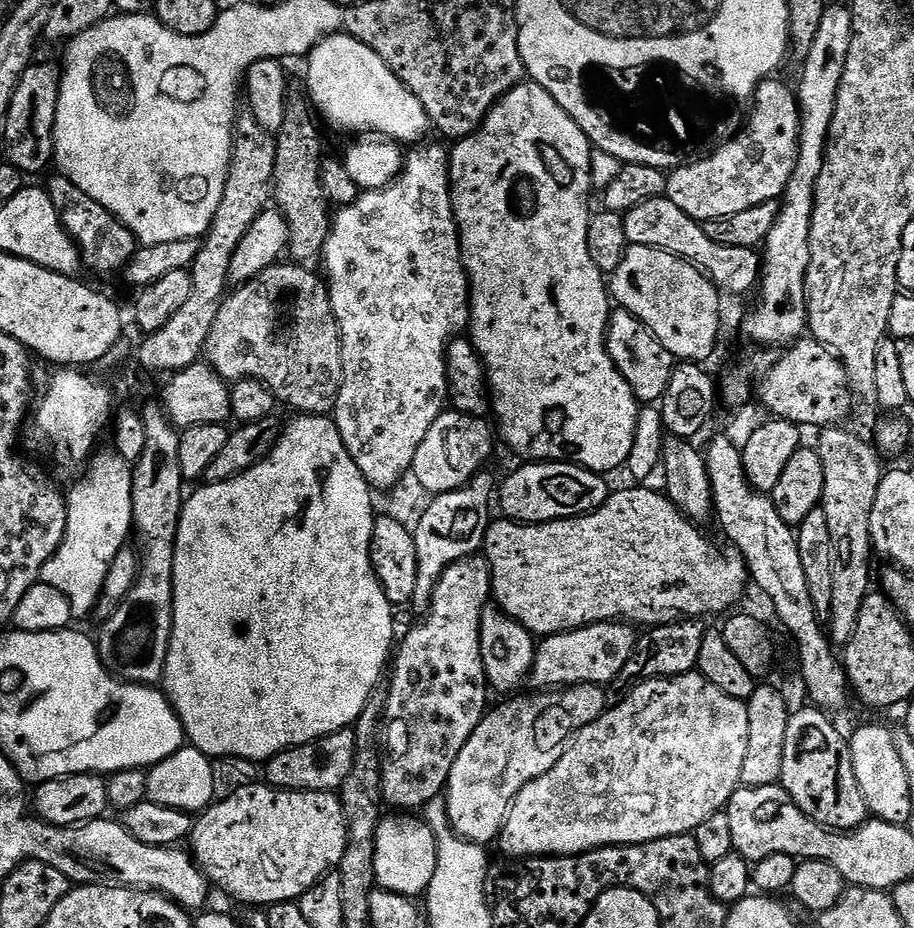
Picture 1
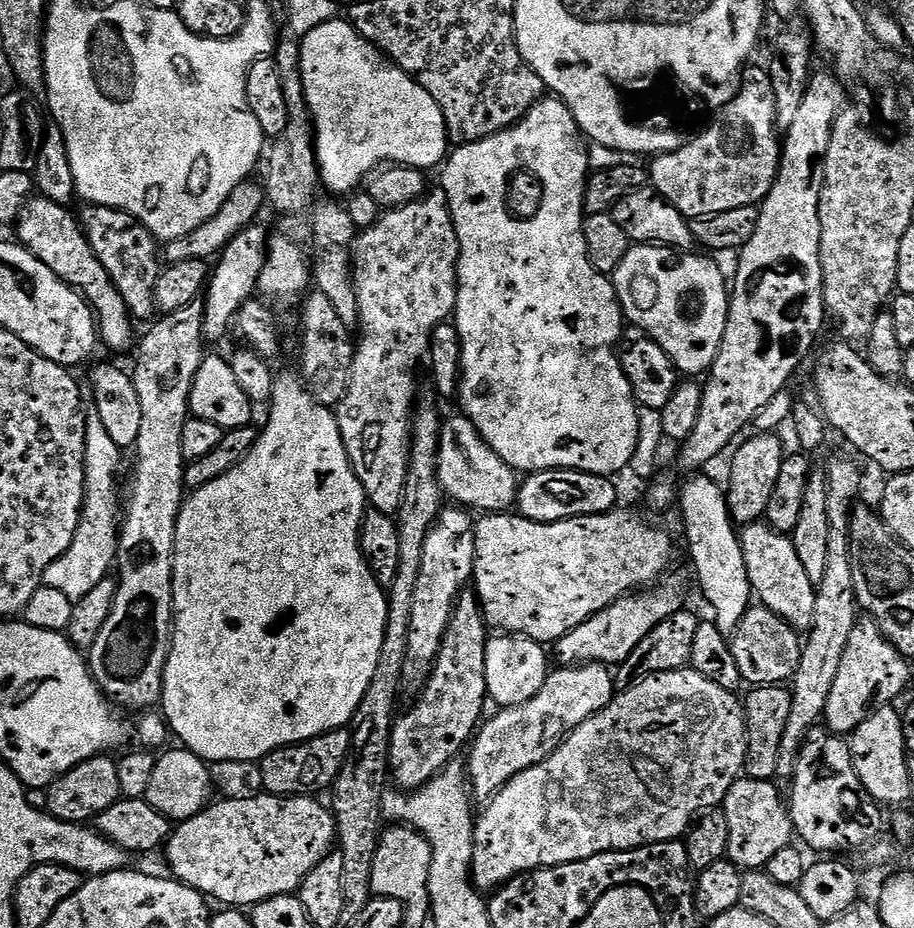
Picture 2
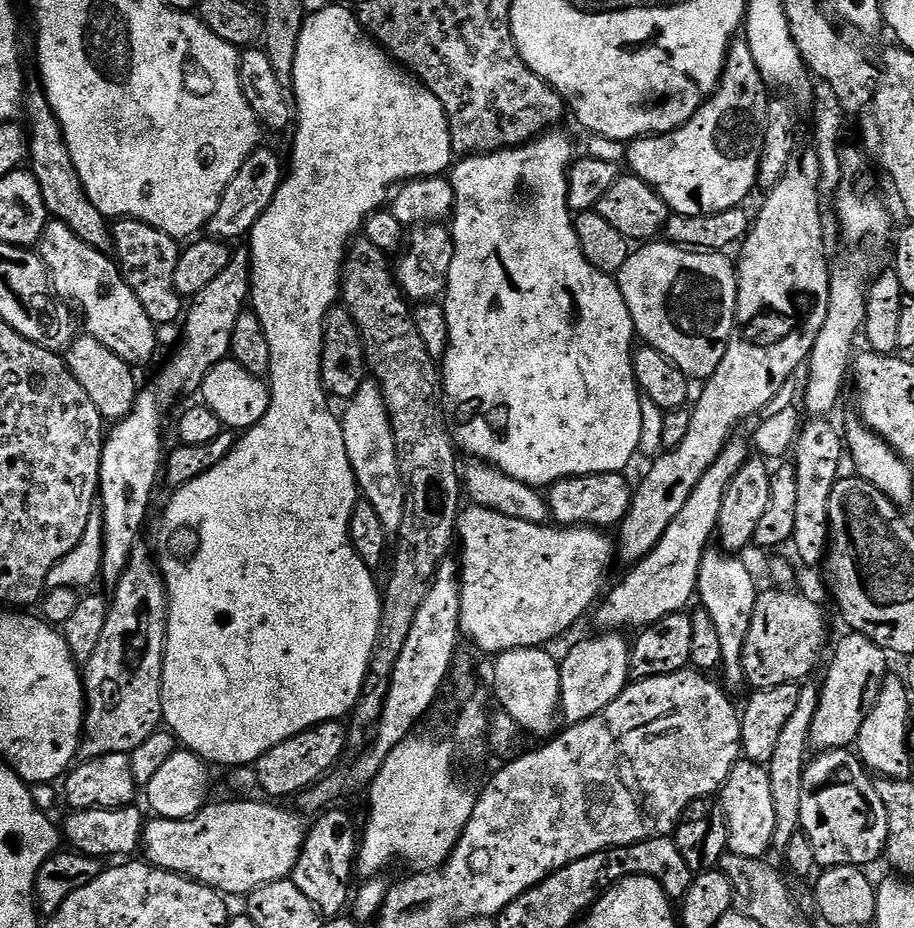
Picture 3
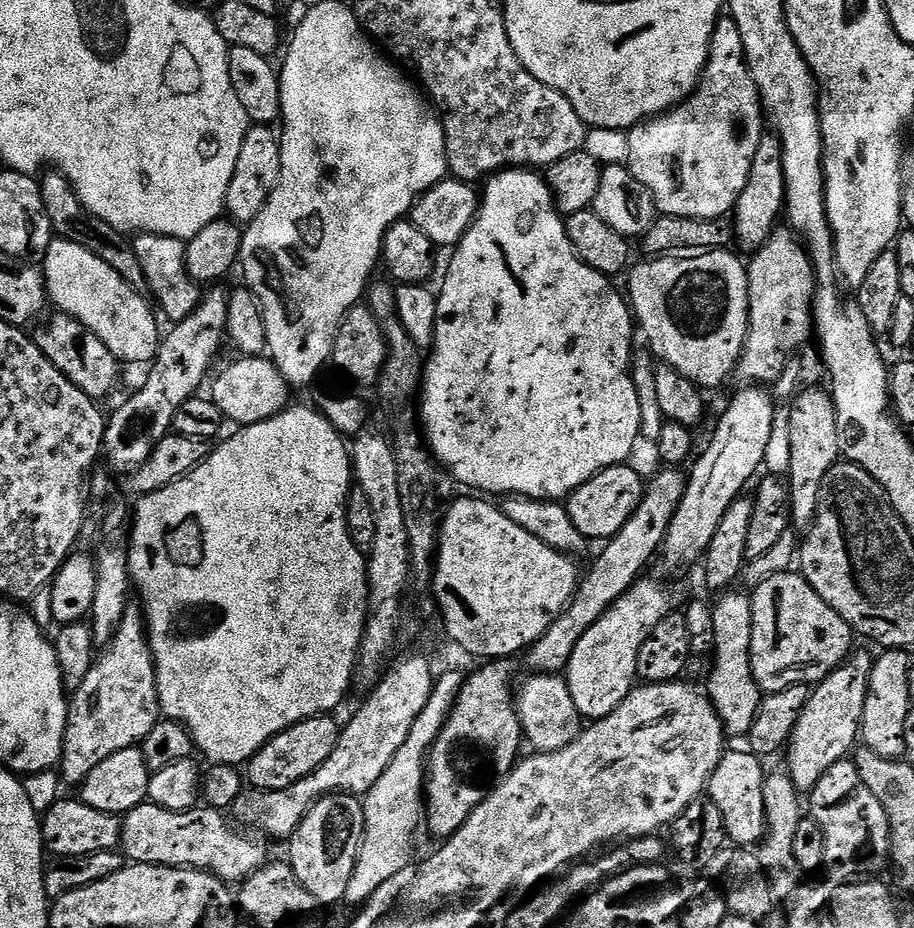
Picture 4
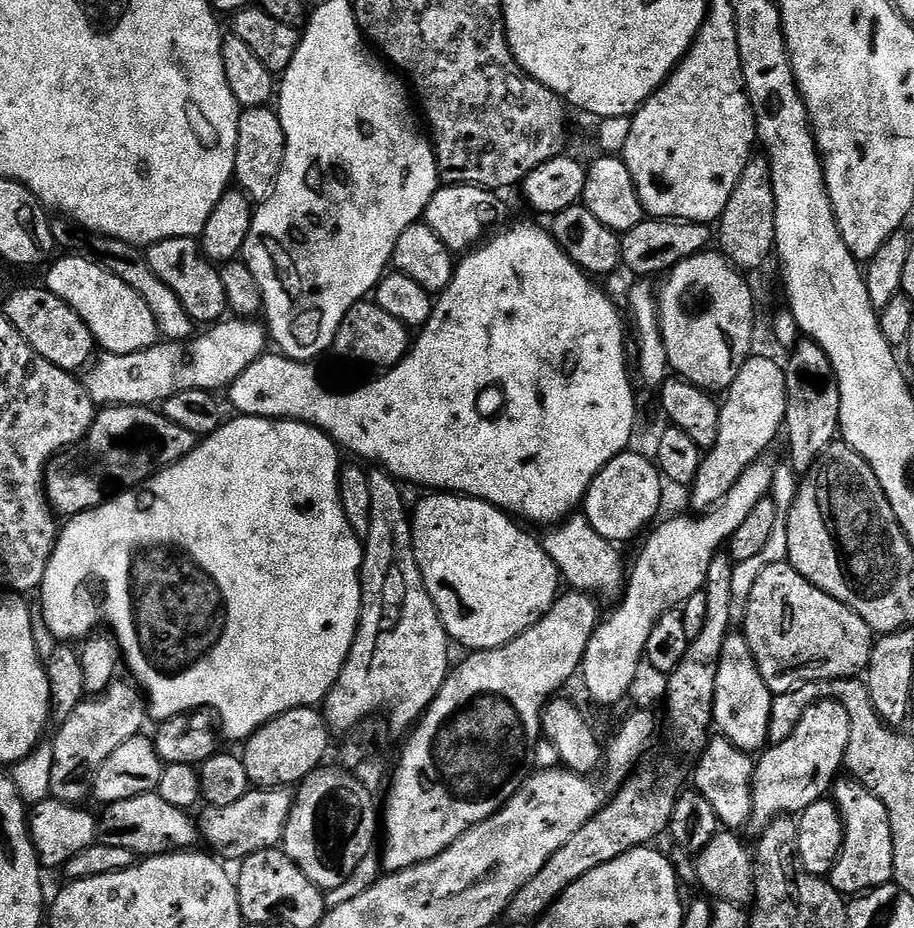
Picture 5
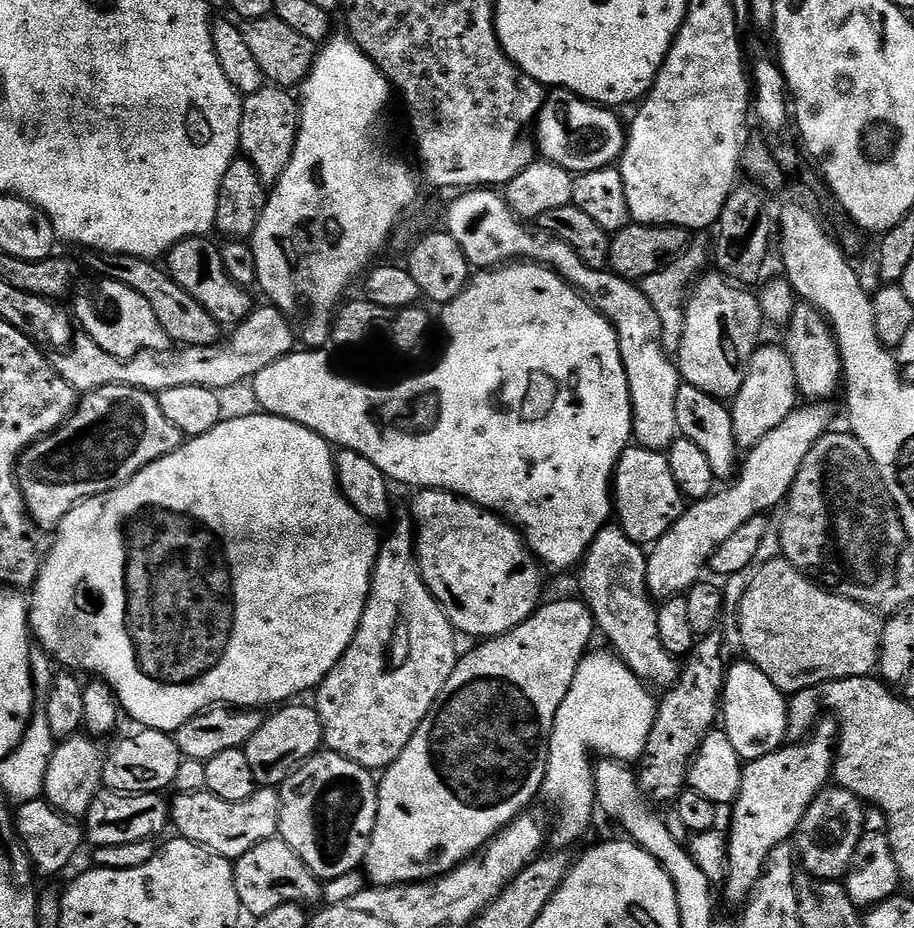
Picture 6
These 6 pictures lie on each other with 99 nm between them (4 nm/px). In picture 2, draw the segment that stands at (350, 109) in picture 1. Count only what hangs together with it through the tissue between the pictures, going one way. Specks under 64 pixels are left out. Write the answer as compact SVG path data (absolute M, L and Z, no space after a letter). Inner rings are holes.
M344 18L322 22L322 26L314 26L314 30L303 33L299 45L306 102L312 111L312 122L316 125L320 182L329 193L355 193L366 178L381 166L405 164L407 168L429 170L435 164L436 167L443 165L450 152L450 141L438 102L426 94L424 87L413 76L407 76L380 49L362 38L353 24Z

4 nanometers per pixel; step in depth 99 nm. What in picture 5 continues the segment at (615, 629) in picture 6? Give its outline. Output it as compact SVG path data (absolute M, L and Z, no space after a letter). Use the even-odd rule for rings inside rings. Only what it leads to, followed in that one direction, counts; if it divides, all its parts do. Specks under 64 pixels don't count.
M573 514L563 522L557 523L551 530L545 532L548 533L542 536L542 543L546 554L550 554L550 558L556 563L556 568L560 571L563 583L569 589L586 592L596 598L605 596L608 600L613 599L612 601L615 601L623 593L626 583L626 564L624 568L624 560L620 557L619 550L616 549L619 547L613 541L602 538L598 534L598 530L594 530L590 526L588 519L584 515Z

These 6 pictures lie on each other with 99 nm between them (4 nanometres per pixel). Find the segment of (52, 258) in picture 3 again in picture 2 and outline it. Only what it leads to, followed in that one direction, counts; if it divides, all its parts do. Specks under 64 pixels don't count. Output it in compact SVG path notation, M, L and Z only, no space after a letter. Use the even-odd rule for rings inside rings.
M33 198L14 228L20 235L17 236L19 243L42 262L46 262L46 266L50 266L50 270L54 270L58 278L65 280L87 300L96 317L98 336L103 343L105 340L112 348L131 349L134 344L134 336L132 340L134 317L129 312L122 294L118 292L118 286L114 286L110 274L106 274L102 262L98 262L79 219L75 215L71 216L68 211L65 205L53 200Z

